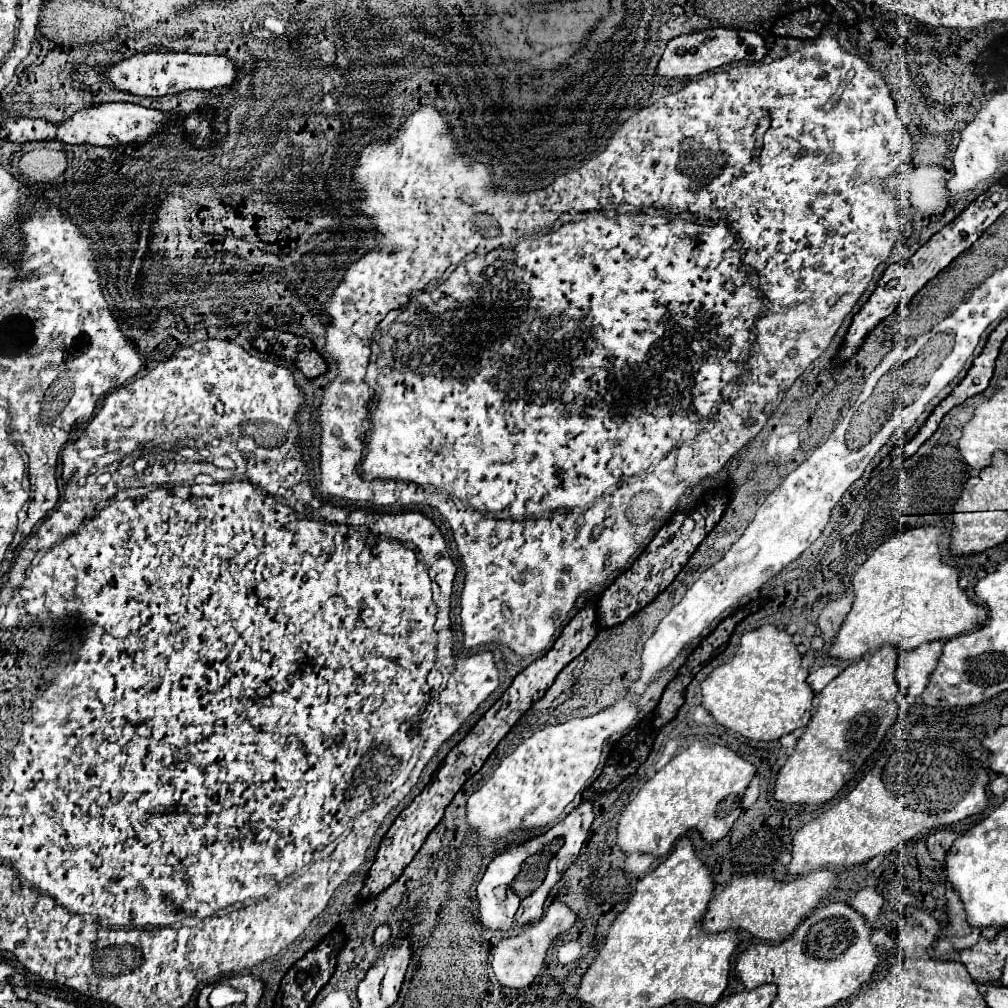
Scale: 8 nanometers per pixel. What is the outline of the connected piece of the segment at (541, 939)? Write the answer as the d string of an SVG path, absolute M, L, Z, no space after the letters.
M552 903L546 909L546 913L542 915L540 921L536 921L534 925L524 927L516 935L510 935L510 937L502 939L496 947L496 951L494 951L494 957L492 957L492 969L494 969L494 975L496 975L498 983L504 985L504 987L512 987L512 989L528 987L538 977L538 973L542 971L542 965L546 961L546 953L548 953L552 941L560 933L568 931L574 923L576 923L576 915L570 907L566 907L564 903Z

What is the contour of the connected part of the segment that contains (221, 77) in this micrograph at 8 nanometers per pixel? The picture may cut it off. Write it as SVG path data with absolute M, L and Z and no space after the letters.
M148 53L134 55L106 71L112 87L118 91L158 97L168 93L180 93L188 89L216 89L228 87L236 81L236 63L226 55L192 55L192 53Z

